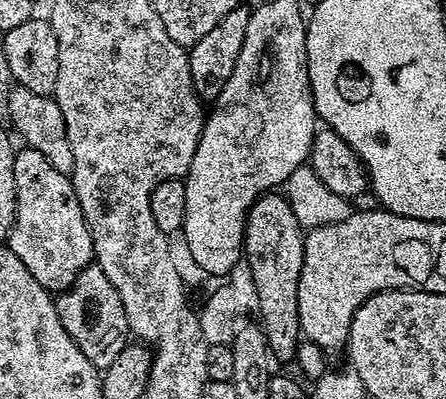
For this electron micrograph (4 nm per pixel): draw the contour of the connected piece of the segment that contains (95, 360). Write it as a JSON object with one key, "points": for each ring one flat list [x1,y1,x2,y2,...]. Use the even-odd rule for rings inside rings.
{"points":[[95,263,88,265,75,279,75,283,71,283,71,287,56,294,55,300,59,323,63,323,63,331,67,331,71,339,75,339,75,347,79,347,79,351,83,351,87,359,91,359,91,363,98,371,111,367,111,362,118,357,119,351,123,351,123,347,131,341,127,311,123,311,123,299,119,299,119,291,115,291,111,279,107,279,107,275,103,275,103,271]]}

